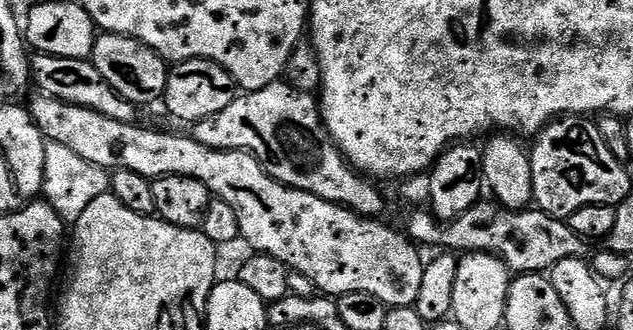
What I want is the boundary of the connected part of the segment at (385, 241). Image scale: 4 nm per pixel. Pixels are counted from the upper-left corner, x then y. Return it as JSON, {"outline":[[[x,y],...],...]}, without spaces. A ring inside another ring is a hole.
{"outline":[[[35,95],[35,100],[28,104],[30,116],[34,124],[41,130],[49,143],[68,146],[72,154],[80,154],[84,162],[92,162],[98,168],[140,174],[151,182],[161,176],[179,176],[180,178],[196,178],[204,182],[210,195],[228,203],[236,214],[239,223],[239,237],[251,244],[255,253],[263,252],[272,258],[280,258],[291,273],[307,276],[315,284],[319,293],[330,298],[344,294],[359,292],[372,294],[372,298],[380,298],[387,309],[413,308],[420,293],[420,284],[424,279],[424,259],[419,245],[409,236],[389,228],[386,224],[378,224],[377,219],[367,218],[350,211],[340,204],[333,204],[316,194],[308,194],[299,188],[290,188],[276,178],[272,178],[260,166],[260,162],[247,152],[225,152],[204,146],[204,142],[196,142],[193,135],[177,136],[174,132],[161,132],[158,128],[141,128],[141,123],[116,122],[116,118],[108,118],[104,114],[96,114],[96,110],[88,110],[84,106],[69,104],[58,100],[55,96]]]}

